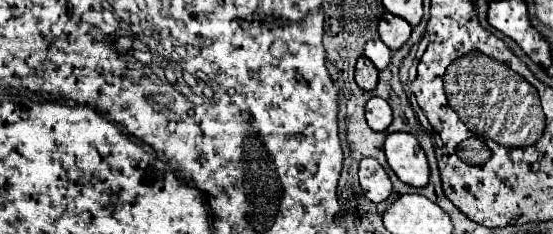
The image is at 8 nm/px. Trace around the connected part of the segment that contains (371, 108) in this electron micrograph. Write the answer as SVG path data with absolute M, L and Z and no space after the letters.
M371 98L365 106L365 116L367 116L367 122L373 130L377 132L383 132L389 128L389 122L393 120L391 116L391 110L389 110L389 104L383 100L383 98Z

